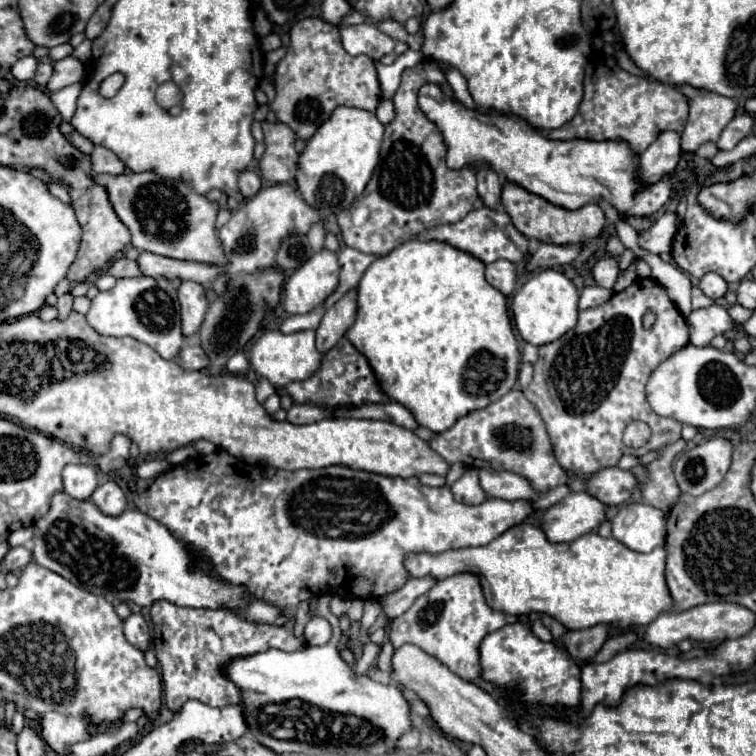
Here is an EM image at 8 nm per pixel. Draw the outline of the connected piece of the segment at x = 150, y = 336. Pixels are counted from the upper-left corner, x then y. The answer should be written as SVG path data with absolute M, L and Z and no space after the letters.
M153 277L119 279L113 289L101 291L91 301L87 323L99 335L109 335L109 337L129 335L133 339L139 339L141 343L155 349L163 359L175 359L185 341L179 331L177 287L169 279L159 279L159 281Z

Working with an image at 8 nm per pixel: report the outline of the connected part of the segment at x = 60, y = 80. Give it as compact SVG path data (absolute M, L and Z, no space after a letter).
M71 55L57 61L53 65L53 69L55 71L53 71L53 75L51 75L49 83L47 83L47 91L59 91L59 89L63 89L67 85L73 85L73 83L81 81L81 77L85 73L83 63L79 59L75 59L75 57L71 57Z

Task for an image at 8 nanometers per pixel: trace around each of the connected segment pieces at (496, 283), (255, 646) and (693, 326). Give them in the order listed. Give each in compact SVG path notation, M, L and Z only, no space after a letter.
M505 259L489 263L485 275L487 275L487 281L503 295L511 295L517 285L517 269L511 261L505 261Z
M159 601L151 607L151 623L155 655L163 675L165 703L171 711L179 711L189 699L203 701L211 707L237 705L239 691L235 691L235 685L227 683L223 671L219 671L227 659L235 659L235 655L255 655L267 649L297 651L305 647L305 639L293 635L293 615L287 627L271 627L267 623L247 623L239 619L239 615L231 615L231 611L195 611Z
M711 305L705 309L695 309L687 317L689 343L695 347L705 347L715 335L723 335L735 329L735 321L721 305Z

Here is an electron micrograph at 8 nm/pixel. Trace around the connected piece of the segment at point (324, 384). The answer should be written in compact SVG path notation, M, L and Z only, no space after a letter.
M347 337L339 341L331 351L325 353L321 361L321 369L305 379L305 381L295 381L285 387L275 387L275 391L283 391L293 399L293 403L311 403L319 407L353 407L353 405L365 405L365 403L389 403L391 399L385 395L381 389L369 361L365 359L363 353L359 353Z

